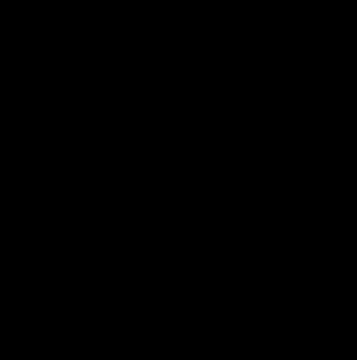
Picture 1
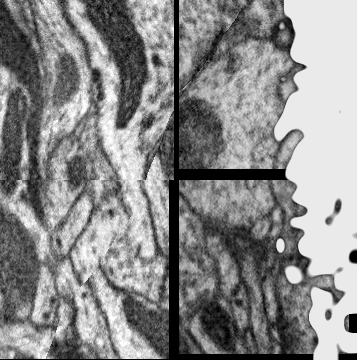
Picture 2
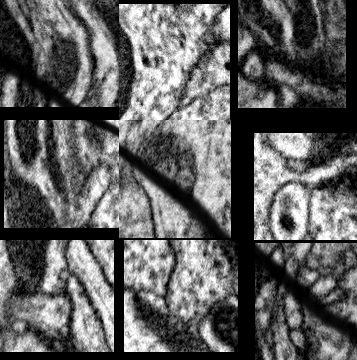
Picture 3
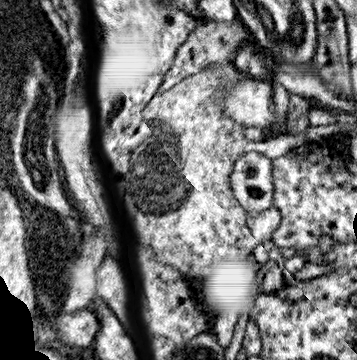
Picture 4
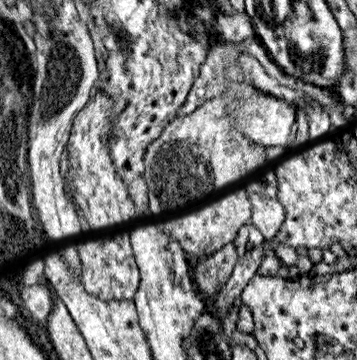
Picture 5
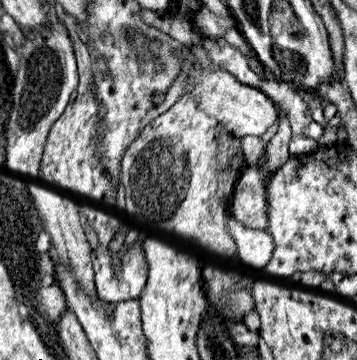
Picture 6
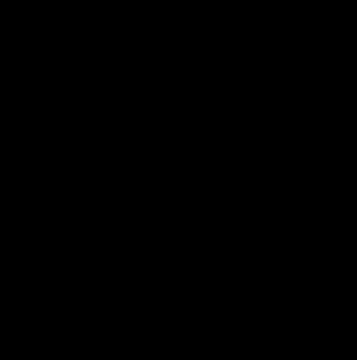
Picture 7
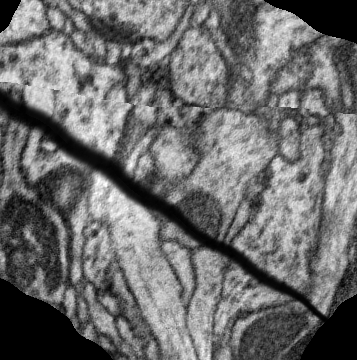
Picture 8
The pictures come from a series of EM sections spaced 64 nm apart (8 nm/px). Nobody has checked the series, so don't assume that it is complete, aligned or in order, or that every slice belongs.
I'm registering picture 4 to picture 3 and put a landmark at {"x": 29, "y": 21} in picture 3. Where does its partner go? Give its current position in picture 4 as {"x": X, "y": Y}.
{"x": 72, "y": 21}

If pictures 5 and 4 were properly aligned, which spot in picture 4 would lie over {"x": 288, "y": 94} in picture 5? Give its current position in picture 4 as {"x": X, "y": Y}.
{"x": 259, "y": 74}

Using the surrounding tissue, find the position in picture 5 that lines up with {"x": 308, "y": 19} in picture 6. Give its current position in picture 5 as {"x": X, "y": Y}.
{"x": 320, "y": 21}

